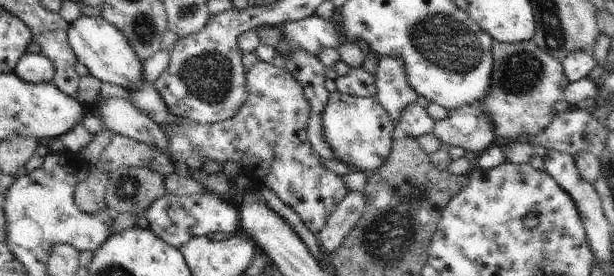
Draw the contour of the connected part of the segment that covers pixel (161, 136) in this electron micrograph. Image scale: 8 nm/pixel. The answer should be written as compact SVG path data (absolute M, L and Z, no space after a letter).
M110 98L107 101L105 100L103 99L102 104L98 104L100 118L111 133L136 139L149 147L156 147L161 154L165 154L172 160L169 138L161 126L158 126L151 118L143 115L128 99Z

